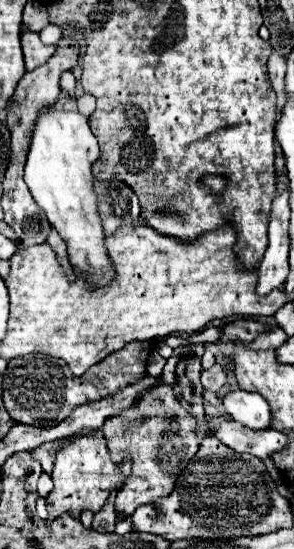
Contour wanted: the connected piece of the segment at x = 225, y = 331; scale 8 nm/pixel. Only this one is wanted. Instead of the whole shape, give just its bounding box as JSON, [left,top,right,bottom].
[220,321,278,343]

